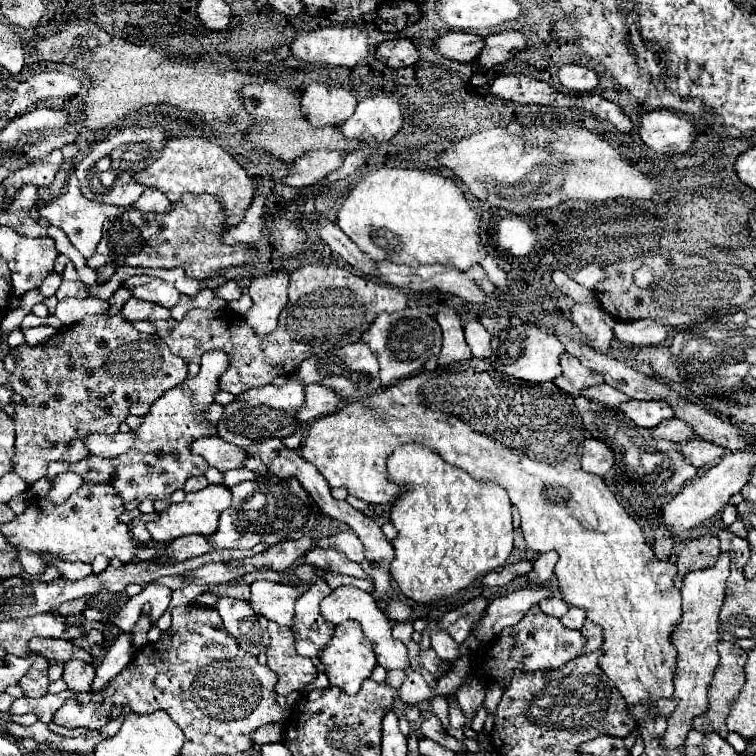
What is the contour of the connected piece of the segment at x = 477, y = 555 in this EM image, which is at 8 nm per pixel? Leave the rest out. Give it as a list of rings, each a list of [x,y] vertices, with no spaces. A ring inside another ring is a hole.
[[[424,444],[398,446],[386,462],[388,480],[398,486],[398,496],[390,510],[390,522],[398,530],[392,540],[396,558],[390,566],[390,574],[396,580],[400,592],[418,604],[436,604],[438,600],[456,594],[470,586],[476,578],[504,566],[512,552],[512,514],[510,498],[498,484],[482,484],[474,480],[462,468],[456,468],[434,450]]]

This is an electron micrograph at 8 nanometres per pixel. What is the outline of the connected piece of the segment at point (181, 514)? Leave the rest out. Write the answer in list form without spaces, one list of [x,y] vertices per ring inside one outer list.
[[[210,484],[198,492],[190,492],[186,494],[184,502],[180,504],[170,504],[170,508],[166,508],[160,514],[160,520],[156,522],[148,522],[146,528],[152,534],[154,542],[172,542],[180,536],[186,534],[202,534],[202,536],[212,536],[216,532],[218,526],[218,518],[222,514],[222,510],[226,510],[230,506],[230,490],[224,484]]]

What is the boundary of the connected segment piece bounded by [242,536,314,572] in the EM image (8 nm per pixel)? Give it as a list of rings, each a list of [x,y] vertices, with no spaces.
[[[304,536],[300,540],[288,540],[288,542],[278,542],[274,546],[270,546],[268,550],[264,550],[258,556],[252,556],[248,560],[242,560],[242,564],[250,562],[254,566],[270,566],[276,572],[288,572],[290,566],[296,564],[296,560],[304,558],[310,550],[312,550],[314,542],[310,536]]]

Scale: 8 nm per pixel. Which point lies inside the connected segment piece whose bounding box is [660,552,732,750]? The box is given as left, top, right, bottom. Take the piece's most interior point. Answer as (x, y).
(696, 636)

